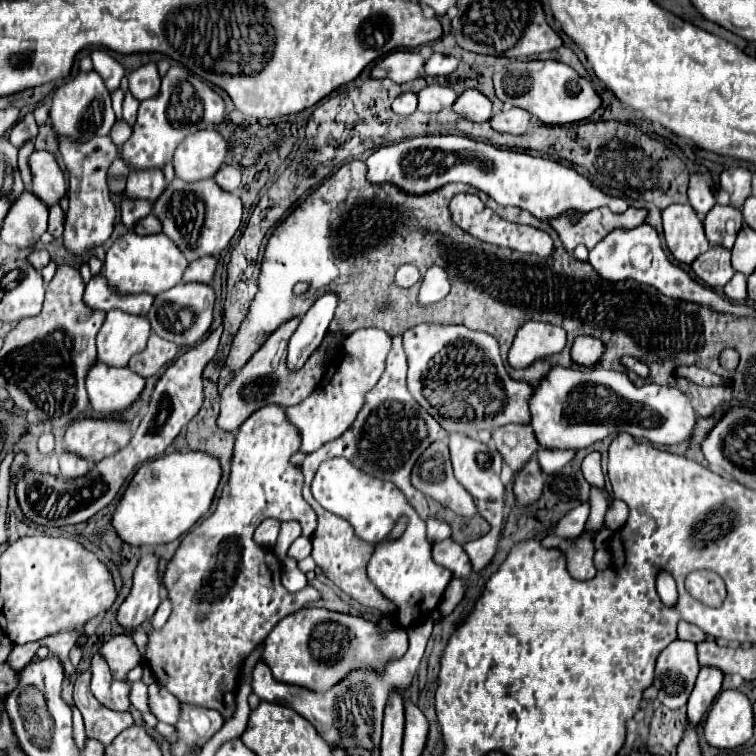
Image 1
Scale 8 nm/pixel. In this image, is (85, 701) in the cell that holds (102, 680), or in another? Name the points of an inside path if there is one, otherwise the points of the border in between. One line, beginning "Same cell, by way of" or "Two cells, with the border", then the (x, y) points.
Two cells, with the border (88, 667), (92, 674), (90, 689), (98, 703), (117, 712), (129, 711)

